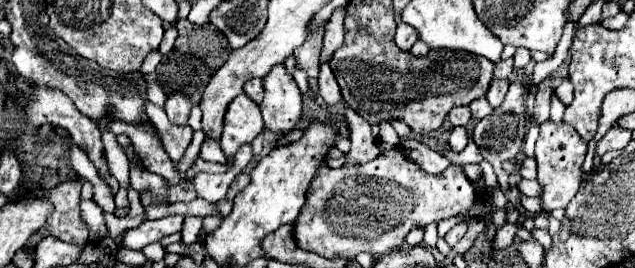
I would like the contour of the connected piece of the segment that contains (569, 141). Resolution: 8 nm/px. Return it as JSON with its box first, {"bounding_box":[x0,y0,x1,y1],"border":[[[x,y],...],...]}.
{"bounding_box":[536,121,586,211],"border":[[[546,121],[540,123],[540,137],[536,141],[536,163],[538,163],[538,177],[536,181],[542,187],[540,197],[540,207],[544,211],[554,211],[554,209],[564,209],[566,203],[576,195],[580,187],[580,177],[582,177],[582,163],[586,157],[586,143],[578,135],[578,131],[572,125],[566,123],[554,123]]]}

